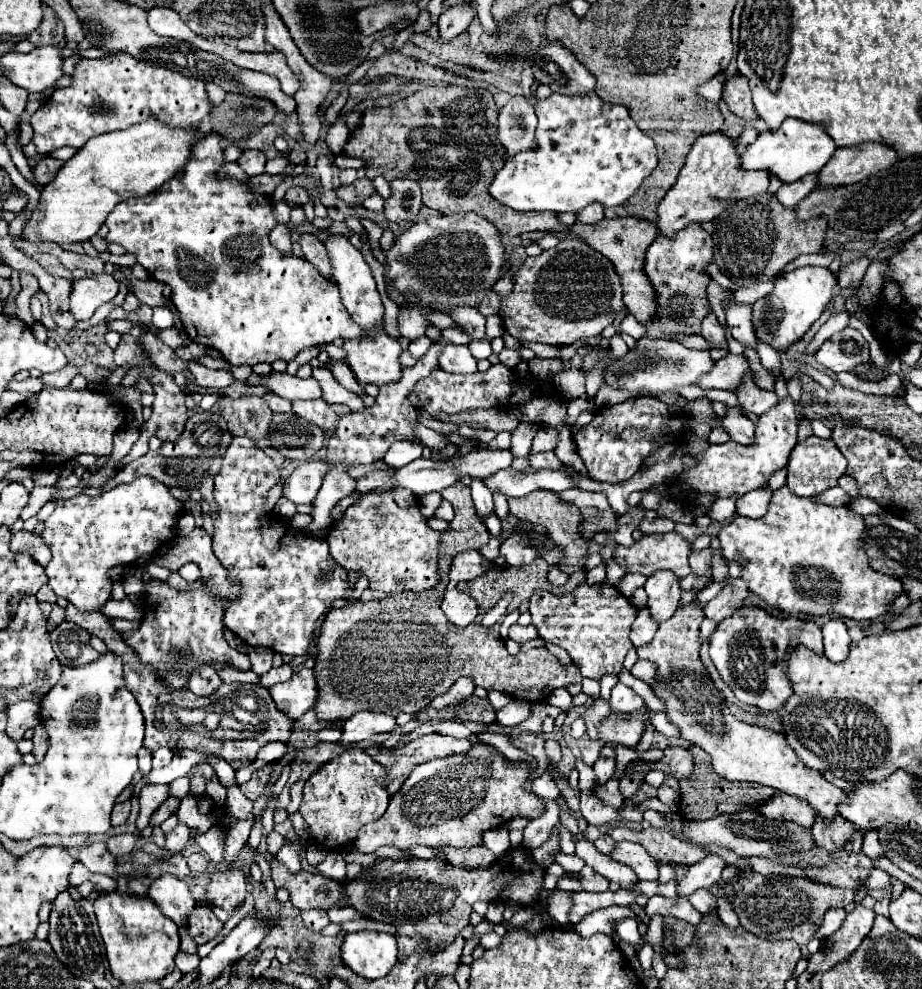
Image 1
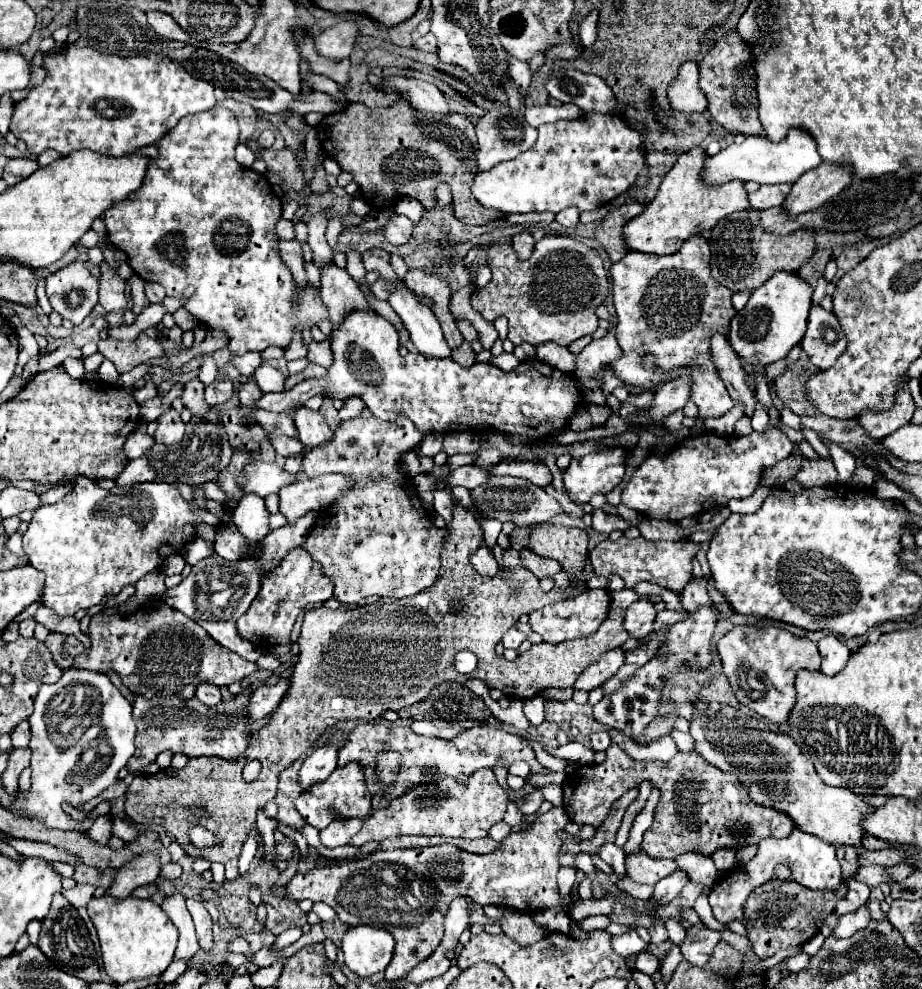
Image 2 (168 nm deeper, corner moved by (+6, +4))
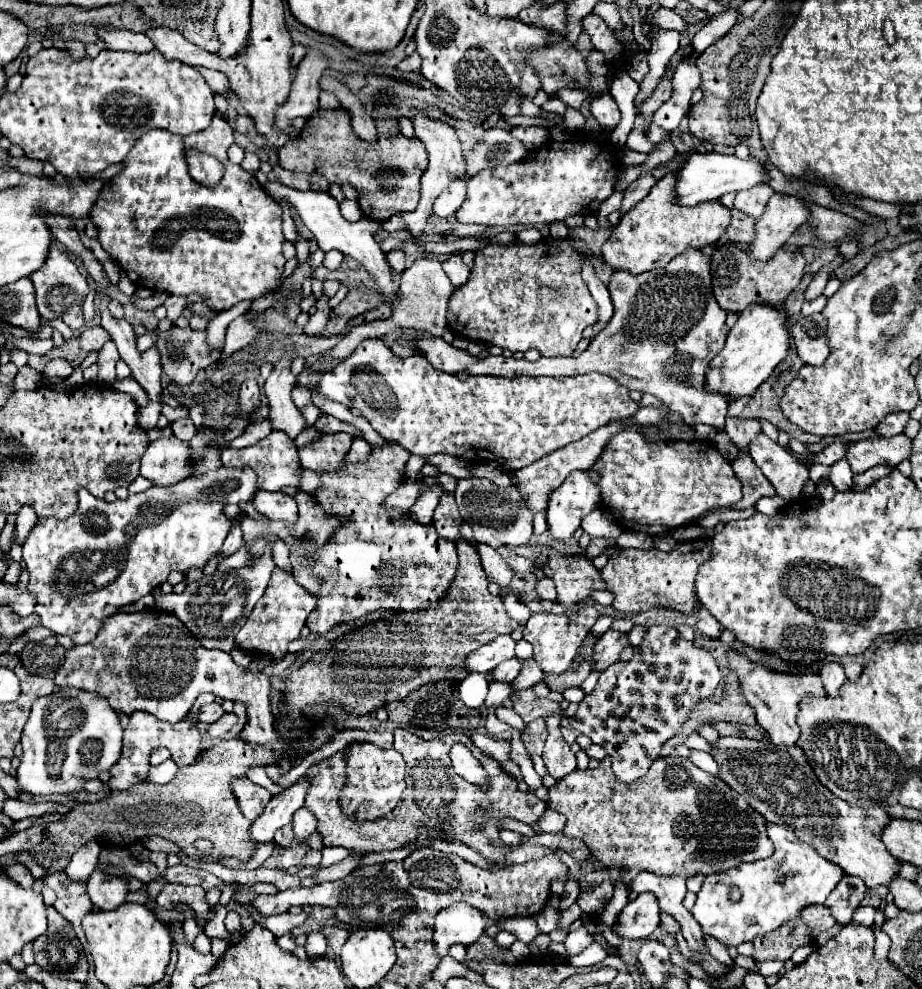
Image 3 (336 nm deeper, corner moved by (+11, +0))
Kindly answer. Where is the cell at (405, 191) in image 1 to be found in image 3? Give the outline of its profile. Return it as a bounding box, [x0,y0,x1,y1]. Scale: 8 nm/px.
[387,249,405,273]

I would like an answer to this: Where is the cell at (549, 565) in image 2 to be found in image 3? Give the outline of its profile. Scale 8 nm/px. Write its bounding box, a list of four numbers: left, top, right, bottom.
[535,577,555,601]

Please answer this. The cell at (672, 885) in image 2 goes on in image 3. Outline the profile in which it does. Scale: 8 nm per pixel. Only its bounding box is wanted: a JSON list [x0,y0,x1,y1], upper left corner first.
[615,891,661,939]

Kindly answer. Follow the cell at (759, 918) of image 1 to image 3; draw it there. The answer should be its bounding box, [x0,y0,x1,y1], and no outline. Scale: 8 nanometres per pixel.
[753,905,835,961]

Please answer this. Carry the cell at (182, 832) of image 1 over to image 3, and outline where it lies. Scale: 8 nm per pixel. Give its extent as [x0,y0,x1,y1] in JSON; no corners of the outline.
[87,869,129,911]

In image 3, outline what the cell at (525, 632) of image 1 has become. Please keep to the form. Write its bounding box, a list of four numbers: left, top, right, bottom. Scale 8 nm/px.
[463,635,515,673]

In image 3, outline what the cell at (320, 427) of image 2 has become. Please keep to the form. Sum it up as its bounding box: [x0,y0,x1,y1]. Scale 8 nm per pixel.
[299,433,353,471]

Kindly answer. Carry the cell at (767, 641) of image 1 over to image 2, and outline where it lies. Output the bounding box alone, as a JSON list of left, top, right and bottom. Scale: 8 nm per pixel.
[718,627,820,725]

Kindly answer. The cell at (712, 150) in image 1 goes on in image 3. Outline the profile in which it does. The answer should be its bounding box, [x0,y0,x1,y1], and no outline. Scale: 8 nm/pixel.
[603,171,731,273]

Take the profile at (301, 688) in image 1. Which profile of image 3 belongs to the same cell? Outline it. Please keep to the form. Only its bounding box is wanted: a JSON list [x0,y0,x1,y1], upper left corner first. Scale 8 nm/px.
[209,713,237,737]

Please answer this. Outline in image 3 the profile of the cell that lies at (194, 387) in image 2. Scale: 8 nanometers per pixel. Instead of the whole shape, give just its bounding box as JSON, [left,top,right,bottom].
[171,417,195,441]

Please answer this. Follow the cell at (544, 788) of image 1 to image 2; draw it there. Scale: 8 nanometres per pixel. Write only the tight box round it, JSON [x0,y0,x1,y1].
[539,784,562,806]

